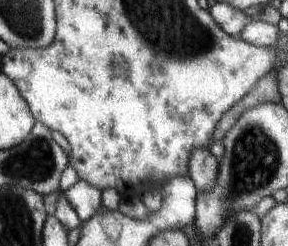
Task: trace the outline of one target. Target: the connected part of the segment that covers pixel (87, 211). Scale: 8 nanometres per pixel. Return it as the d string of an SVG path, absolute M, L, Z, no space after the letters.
M79 180L65 191L65 199L75 209L82 223L89 221L104 205L101 200L101 191L89 183Z

